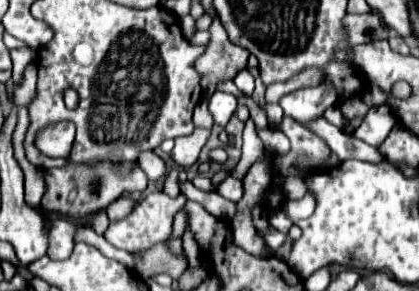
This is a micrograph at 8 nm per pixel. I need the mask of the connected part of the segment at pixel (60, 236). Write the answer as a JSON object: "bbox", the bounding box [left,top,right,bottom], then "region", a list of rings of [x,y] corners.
{"bbox":[47,217,77,259],"region":[[[55,217],[53,219],[53,229],[49,233],[49,249],[47,257],[49,259],[67,259],[73,251],[73,239],[75,239],[75,229],[77,223],[65,219],[65,217]]]}

